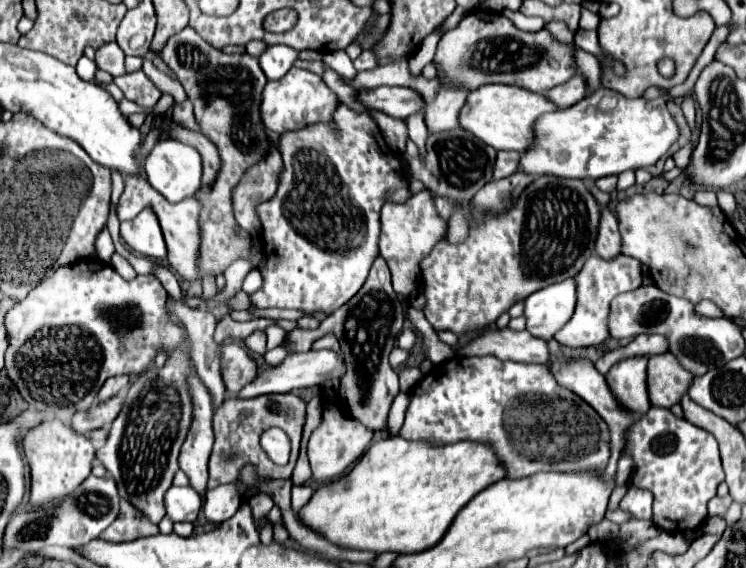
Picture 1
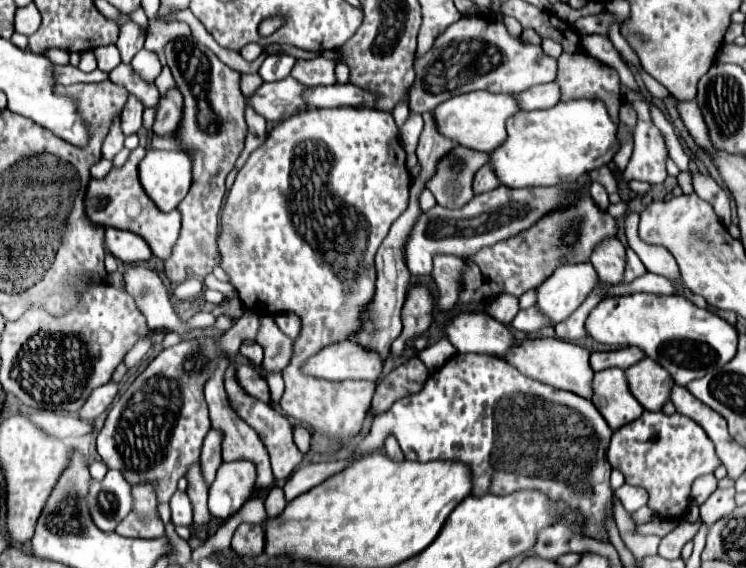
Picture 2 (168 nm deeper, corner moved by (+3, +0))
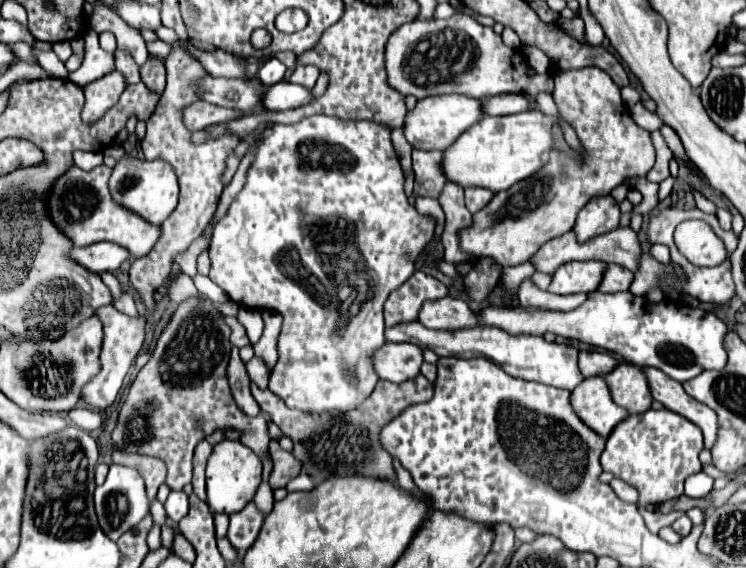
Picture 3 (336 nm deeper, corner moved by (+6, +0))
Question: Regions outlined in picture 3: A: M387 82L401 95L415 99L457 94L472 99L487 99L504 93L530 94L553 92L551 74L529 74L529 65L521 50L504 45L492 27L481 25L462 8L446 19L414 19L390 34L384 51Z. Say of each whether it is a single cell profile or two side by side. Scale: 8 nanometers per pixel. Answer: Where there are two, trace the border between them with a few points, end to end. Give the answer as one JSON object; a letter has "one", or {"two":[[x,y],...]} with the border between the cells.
{"A":"one"}

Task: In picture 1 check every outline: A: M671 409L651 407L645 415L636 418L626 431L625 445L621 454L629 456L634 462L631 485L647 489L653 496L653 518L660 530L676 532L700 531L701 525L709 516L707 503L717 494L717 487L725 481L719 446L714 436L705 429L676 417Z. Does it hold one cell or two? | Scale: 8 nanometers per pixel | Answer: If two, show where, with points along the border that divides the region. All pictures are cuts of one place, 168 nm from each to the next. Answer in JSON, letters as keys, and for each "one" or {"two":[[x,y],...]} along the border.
{"A":"one"}

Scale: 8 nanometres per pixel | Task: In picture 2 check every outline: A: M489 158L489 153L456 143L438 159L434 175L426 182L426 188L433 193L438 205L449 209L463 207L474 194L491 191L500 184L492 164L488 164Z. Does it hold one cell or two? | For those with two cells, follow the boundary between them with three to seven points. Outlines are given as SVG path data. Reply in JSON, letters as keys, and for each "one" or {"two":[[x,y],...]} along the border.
{"A":{"two":[[487,164],[474,175],[472,181],[474,193]]}}

